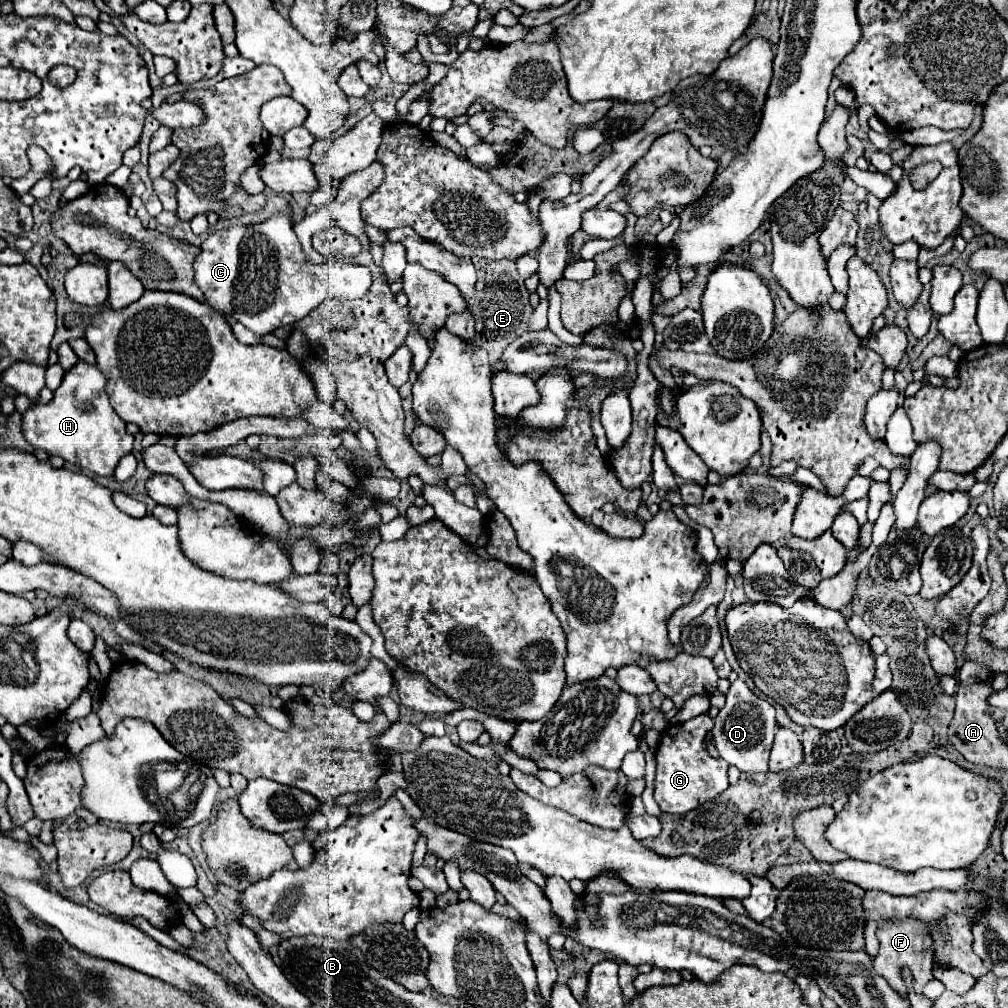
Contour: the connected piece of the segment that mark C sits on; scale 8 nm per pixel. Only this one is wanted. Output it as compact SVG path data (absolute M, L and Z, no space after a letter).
M278 213L278 215L274 215L274 217L270 217L268 221L264 221L264 223L258 223L258 225L248 225L248 227L230 227L230 229L224 229L224 231L216 231L216 233L212 233L212 235L208 235L208 239L202 243L202 247L200 247L200 255L196 257L196 261L194 261L194 271L196 271L196 283L198 283L198 287L204 291L204 295L206 295L206 299L208 299L208 303L216 309L216 311L220 311L220 313L224 313L228 319L236 319L236 321L240 321L246 329L250 329L250 331L254 331L254 333L258 333L258 335L268 335L270 331L274 331L274 329L278 329L278 327L284 327L284 325L292 325L292 323L296 323L296 321L300 321L302 317L306 317L312 309L316 309L322 301L326 301L326 299L342 299L342 301L356 301L356 299L360 299L366 291L368 291L368 287L370 287L370 271L366 271L365 266L356 265L354 263L344 262L344 258L348 257L324 257L324 255L320 255L322 257L322 261L320 263L315 264L322 264L324 259L326 262L324 265L314 265L314 263L310 263L310 261L306 261L306 257L302 255L302 249L300 249L300 243L298 243L298 237L294 235L294 231L292 231L292 223L290 223L290 219L286 217L286 215L282 215L282 213Z

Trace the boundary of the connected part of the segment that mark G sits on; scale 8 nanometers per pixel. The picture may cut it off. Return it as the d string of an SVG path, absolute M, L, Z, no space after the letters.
M702 713L690 721L668 725L666 731L662 731L656 749L658 765L654 777L654 799L664 813L684 815L728 789L728 779L726 779L728 763L724 759L712 757L704 747L704 739L712 729L712 725L714 725L712 717L708 713Z

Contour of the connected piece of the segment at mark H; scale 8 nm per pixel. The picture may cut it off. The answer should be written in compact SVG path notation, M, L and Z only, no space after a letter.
M76 363L72 369L68 369L64 373L62 385L54 391L54 397L52 397L50 403L46 403L46 405L32 405L22 415L22 433L24 433L26 441L32 447L44 449L50 455L60 455L64 461L74 463L74 465L82 467L84 471L112 477L118 461L132 451L134 437L126 431L126 423L112 409L112 405L108 401L108 395L104 391L104 383L106 383L106 379L104 379L102 371L98 371L96 365Z

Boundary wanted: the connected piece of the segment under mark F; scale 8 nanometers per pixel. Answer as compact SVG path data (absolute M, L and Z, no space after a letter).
M878 919L878 941L880 941L880 951L878 957L874 957L874 969L878 975L886 977L888 983L898 989L898 993L906 995L904 981L900 977L902 967L908 967L914 975L914 989L922 989L930 979L932 979L932 965L934 965L934 945L932 937L926 929L926 925L918 919L900 919L900 921L888 921L888 919Z

